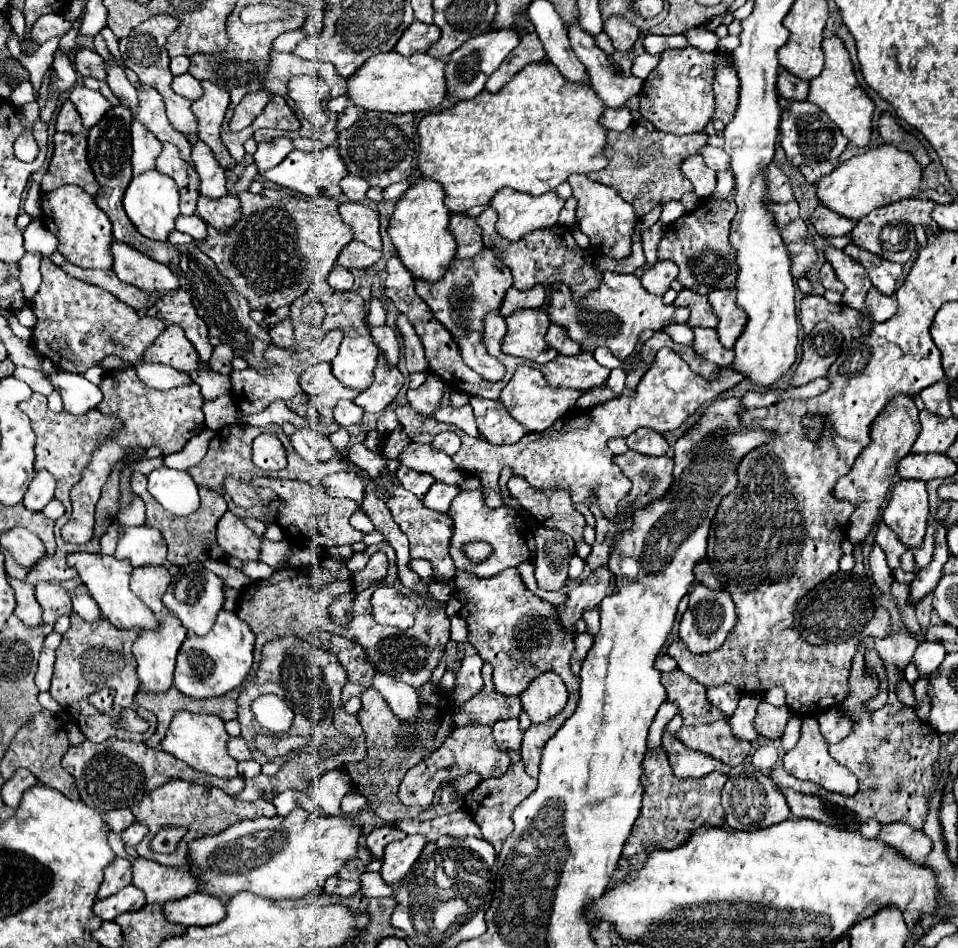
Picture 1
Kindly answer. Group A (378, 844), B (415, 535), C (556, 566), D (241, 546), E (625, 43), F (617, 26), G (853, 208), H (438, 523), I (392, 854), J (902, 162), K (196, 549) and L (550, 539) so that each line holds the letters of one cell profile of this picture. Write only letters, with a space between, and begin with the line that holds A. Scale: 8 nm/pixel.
A
B H
C L
D
E F
G J
I
K

